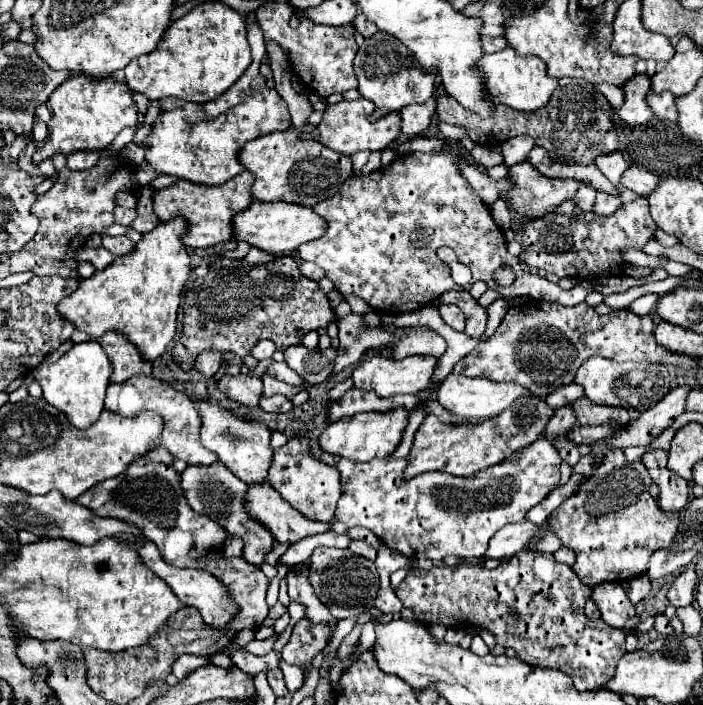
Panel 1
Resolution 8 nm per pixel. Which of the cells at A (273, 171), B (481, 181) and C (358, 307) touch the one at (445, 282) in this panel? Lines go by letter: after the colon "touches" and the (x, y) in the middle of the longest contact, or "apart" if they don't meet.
A: touches (334, 194)
B: touches (470, 184)
C: touches (359, 298)

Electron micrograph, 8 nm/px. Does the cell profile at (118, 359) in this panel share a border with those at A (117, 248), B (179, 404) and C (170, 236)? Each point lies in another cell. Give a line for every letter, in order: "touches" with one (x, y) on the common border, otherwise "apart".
A: apart
B: touches (130, 378)
C: touches (127, 340)

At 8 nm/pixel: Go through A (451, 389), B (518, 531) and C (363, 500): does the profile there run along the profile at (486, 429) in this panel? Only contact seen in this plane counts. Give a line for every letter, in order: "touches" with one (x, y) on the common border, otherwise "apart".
A: touches (508, 406)
B: apart
C: touches (466, 476)

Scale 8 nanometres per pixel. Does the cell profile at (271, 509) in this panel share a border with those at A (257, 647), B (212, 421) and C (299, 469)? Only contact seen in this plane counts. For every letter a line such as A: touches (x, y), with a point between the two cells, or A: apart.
A: apart
B: touches (258, 483)
C: touches (295, 508)

